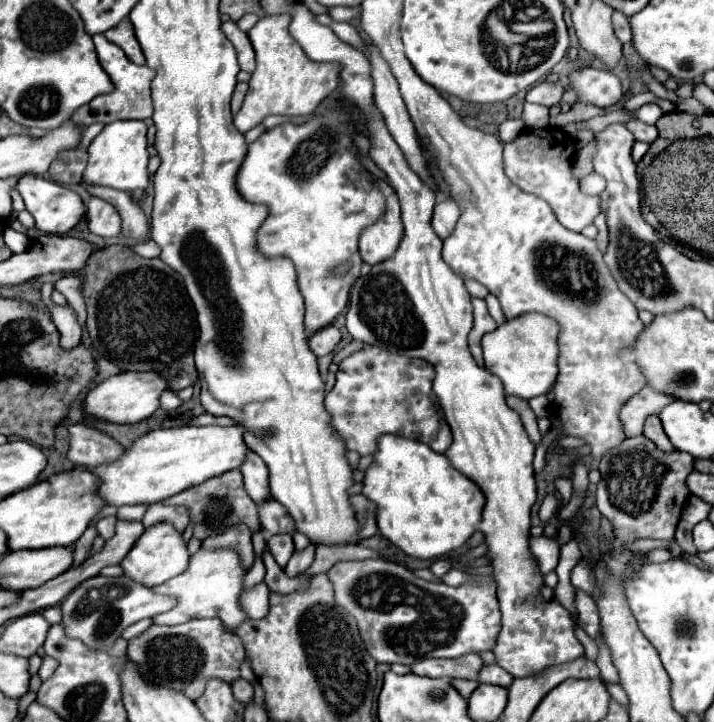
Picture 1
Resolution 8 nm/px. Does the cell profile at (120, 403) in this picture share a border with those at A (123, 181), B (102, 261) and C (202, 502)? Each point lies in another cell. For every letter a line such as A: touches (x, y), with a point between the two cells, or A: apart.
A: apart
B: touches (147, 371)
C: apart

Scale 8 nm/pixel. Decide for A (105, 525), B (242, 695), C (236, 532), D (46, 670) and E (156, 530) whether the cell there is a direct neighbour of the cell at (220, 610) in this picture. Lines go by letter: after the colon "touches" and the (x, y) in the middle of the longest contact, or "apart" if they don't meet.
A: apart
B: apart
C: touches (233, 550)
D: apart
E: touches (175, 575)

